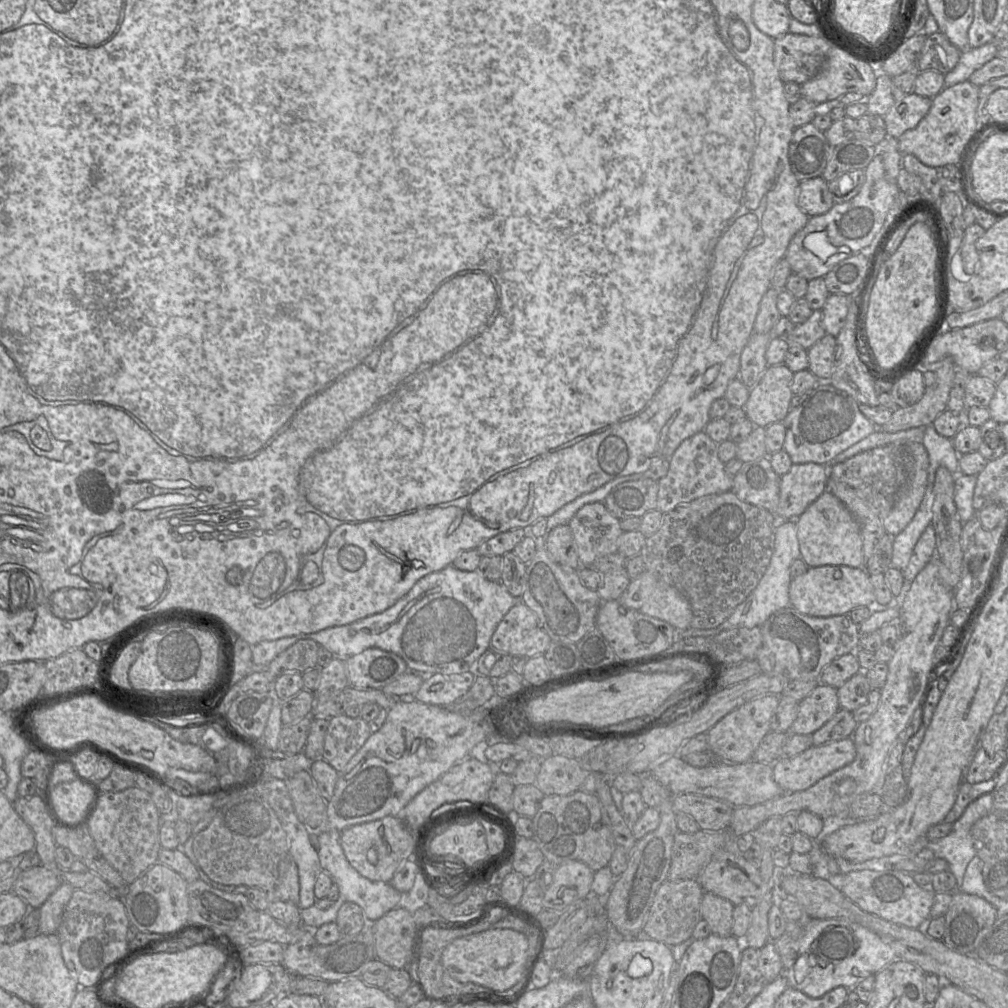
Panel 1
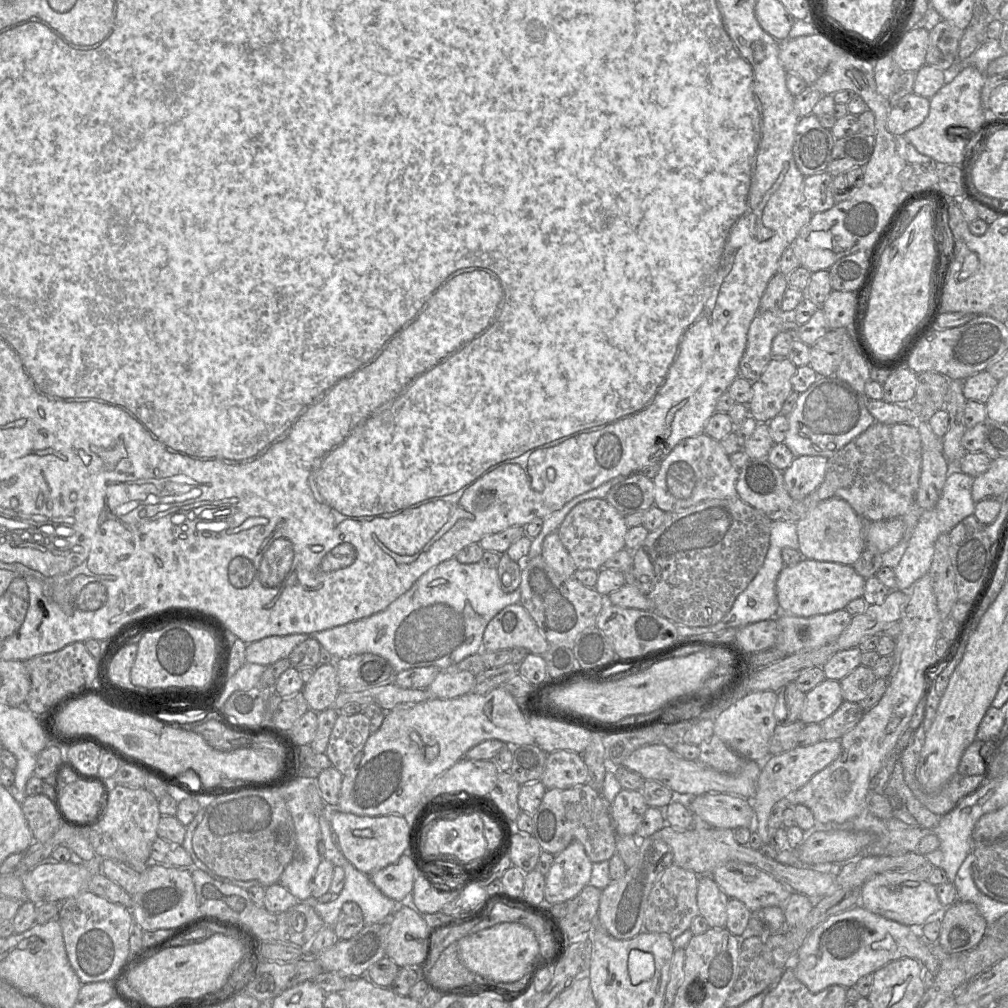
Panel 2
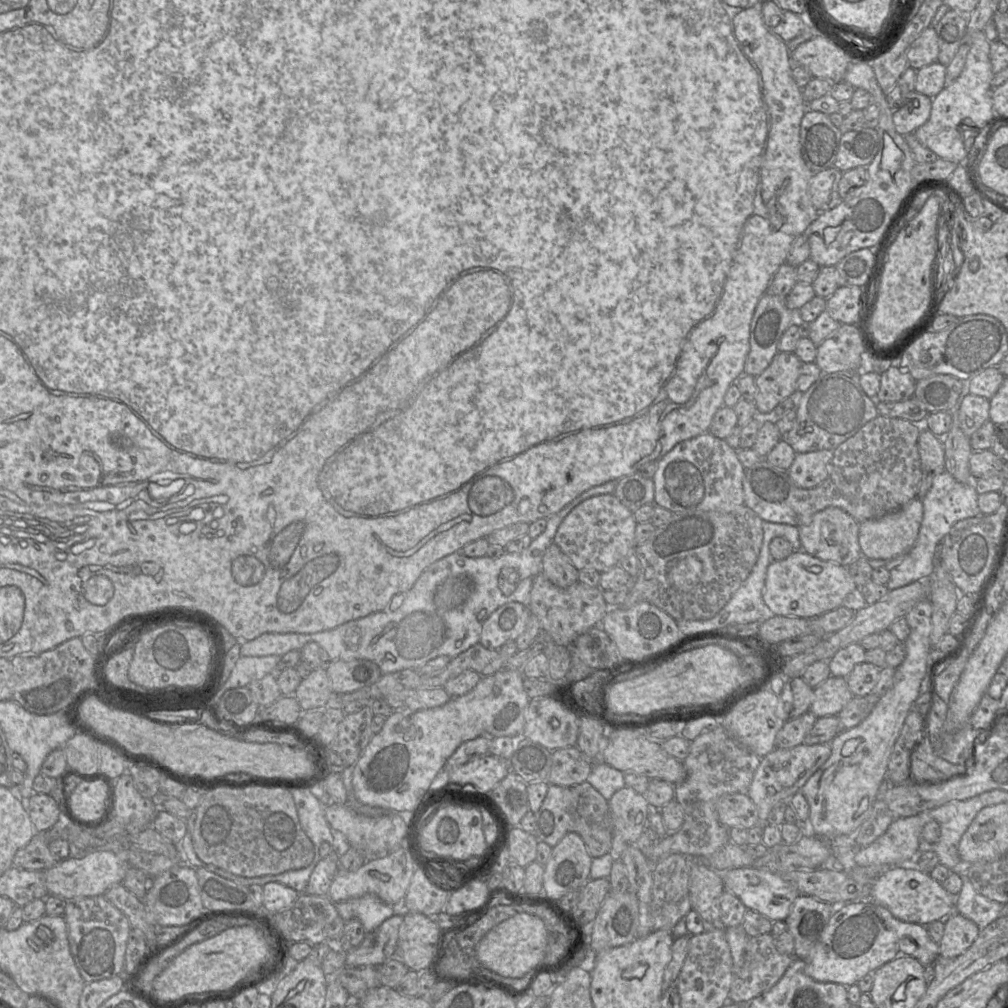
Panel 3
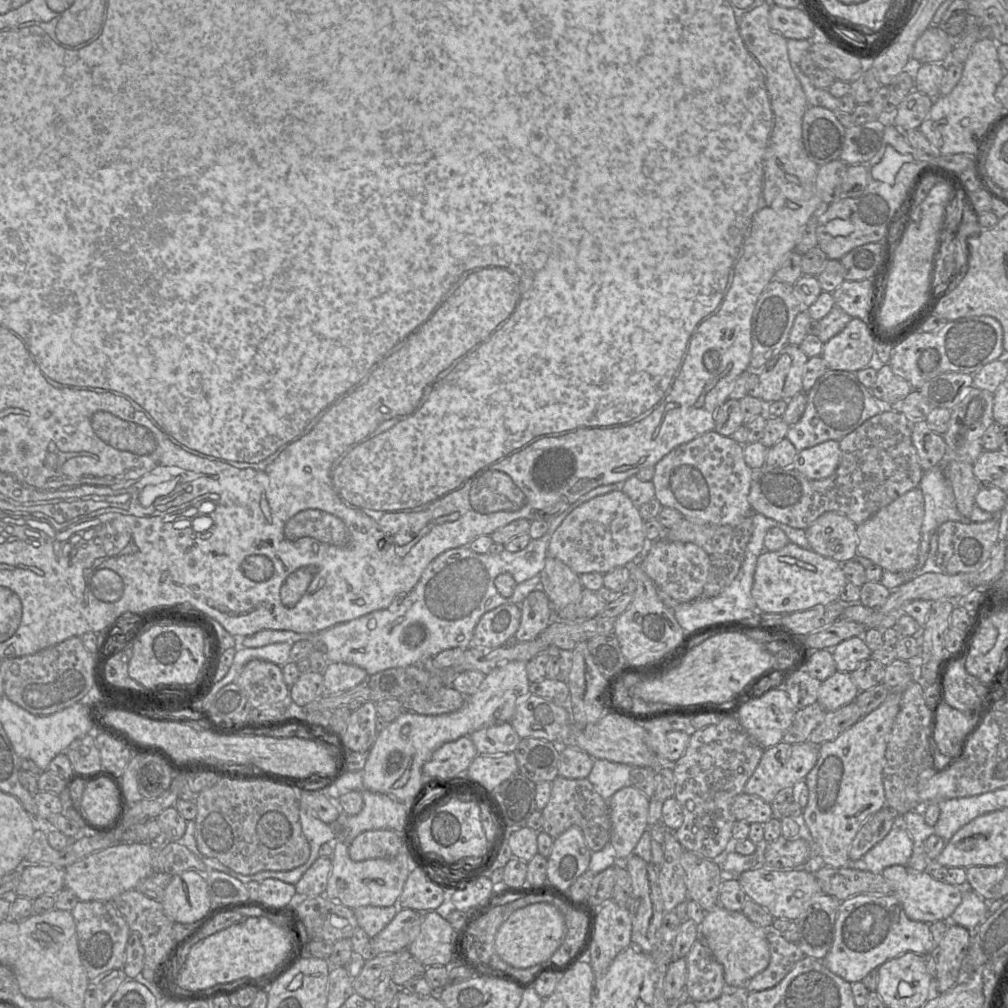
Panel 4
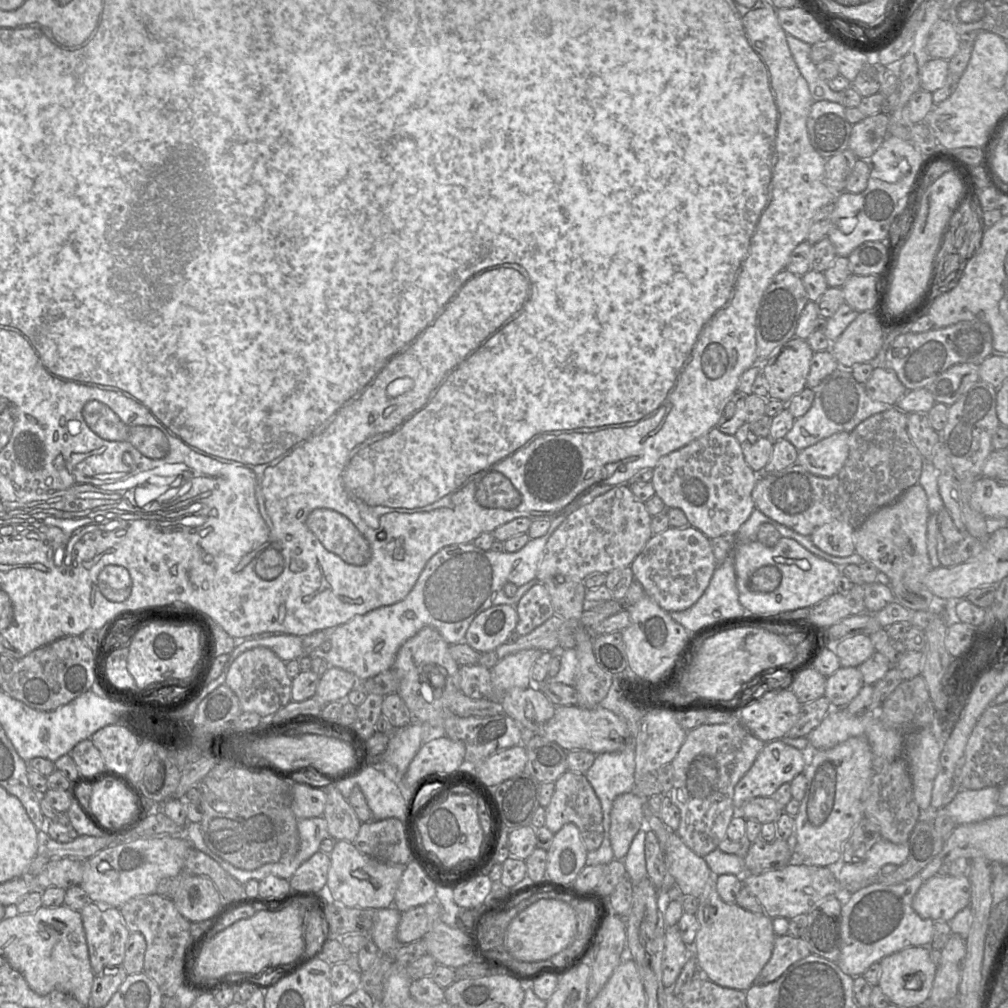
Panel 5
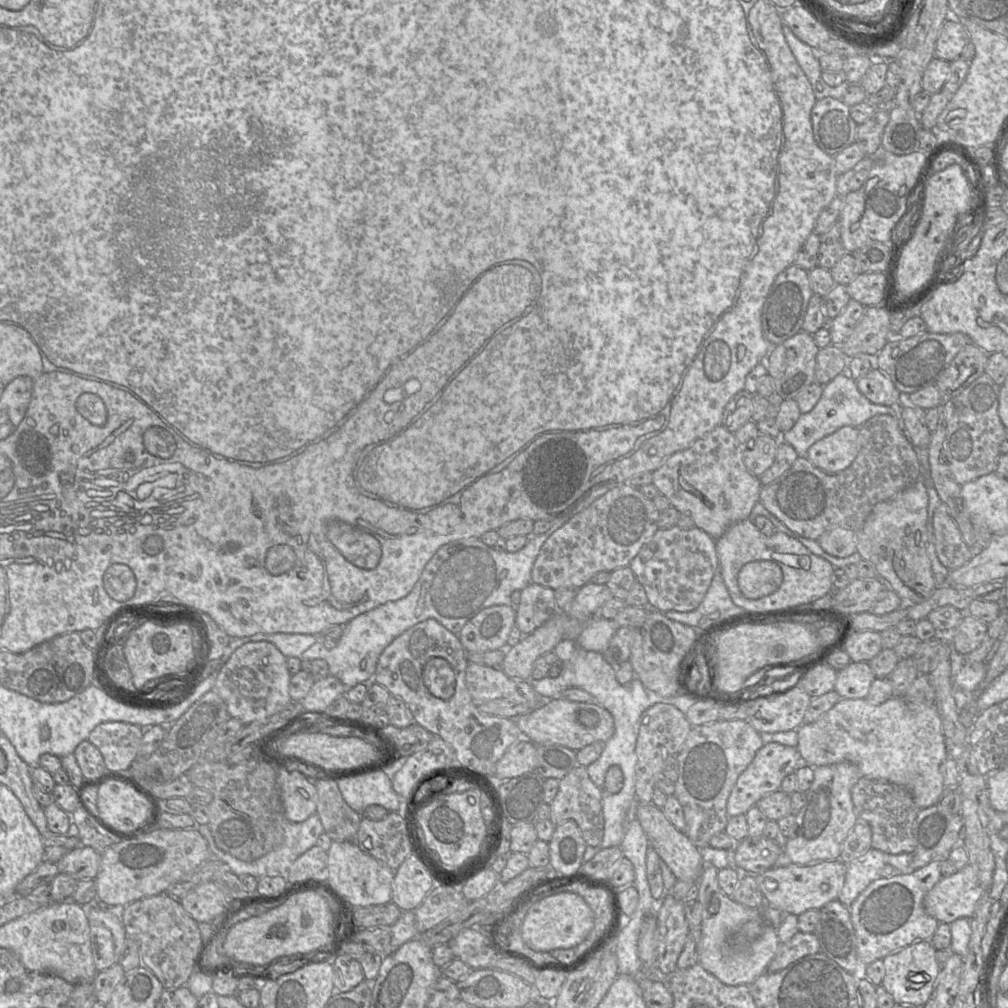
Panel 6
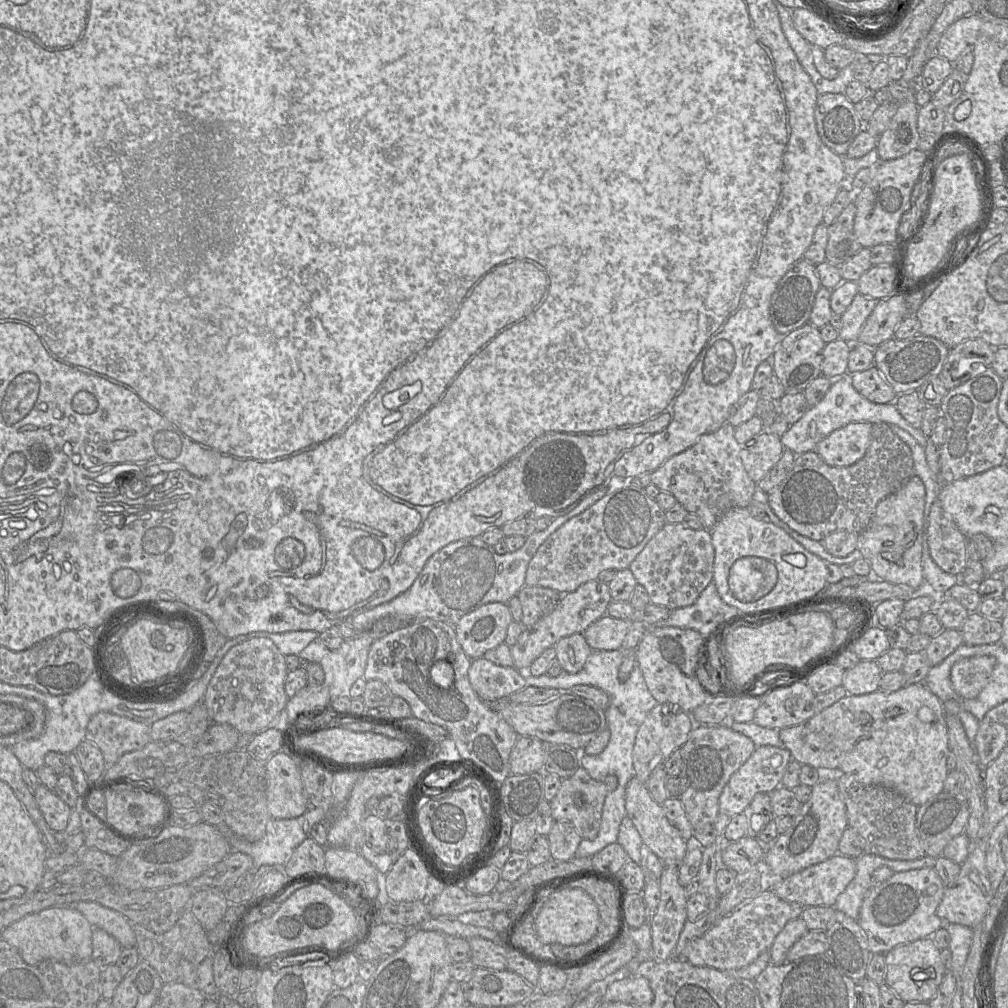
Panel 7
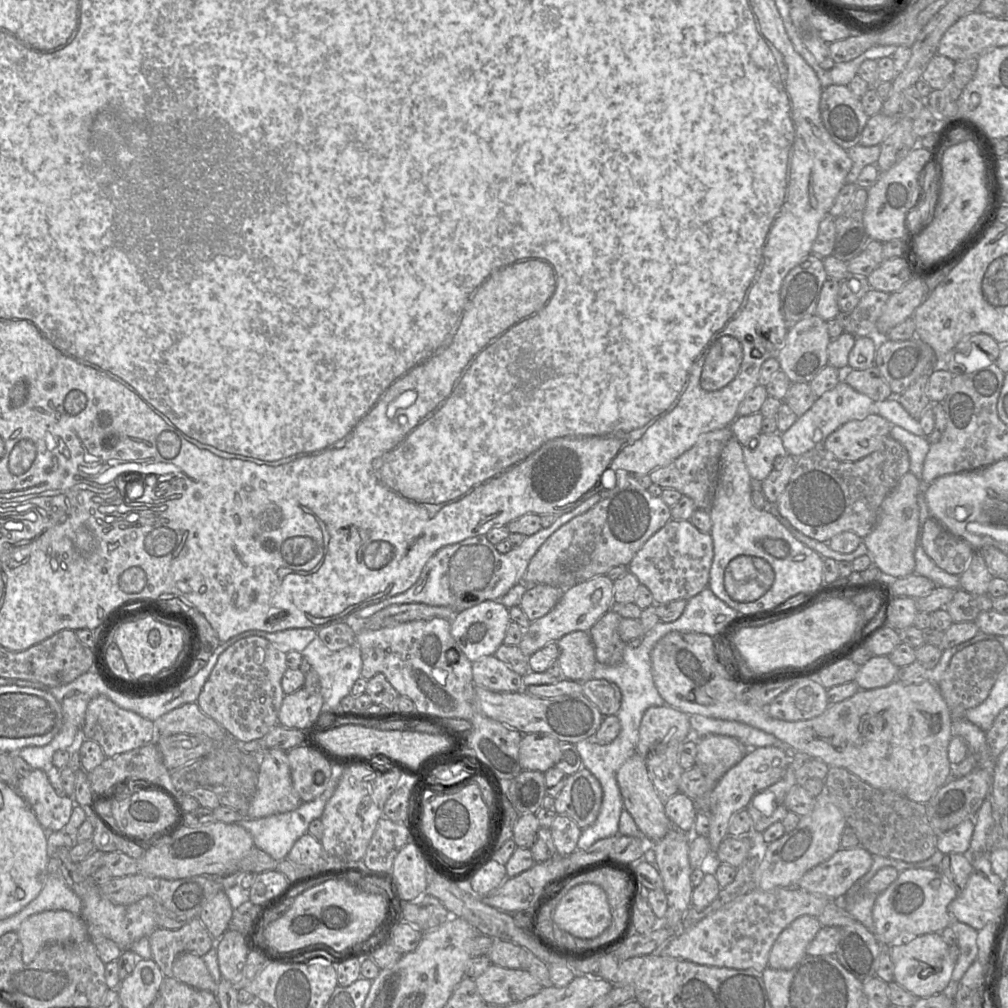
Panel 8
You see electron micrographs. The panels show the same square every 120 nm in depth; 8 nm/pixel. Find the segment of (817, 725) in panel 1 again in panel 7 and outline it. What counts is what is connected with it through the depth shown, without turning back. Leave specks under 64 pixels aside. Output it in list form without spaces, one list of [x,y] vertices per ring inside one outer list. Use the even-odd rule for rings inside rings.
[[[861,660],[845,671],[842,686],[851,695],[873,693],[879,690],[883,674],[875,660]]]

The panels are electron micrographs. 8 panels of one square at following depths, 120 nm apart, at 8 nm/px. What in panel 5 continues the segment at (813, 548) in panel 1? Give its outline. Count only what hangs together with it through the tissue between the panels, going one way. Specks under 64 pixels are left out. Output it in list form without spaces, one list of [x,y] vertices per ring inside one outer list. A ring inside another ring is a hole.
[[[831,521],[818,528],[810,538],[823,552],[835,557],[848,557],[854,554],[855,529],[846,522]]]

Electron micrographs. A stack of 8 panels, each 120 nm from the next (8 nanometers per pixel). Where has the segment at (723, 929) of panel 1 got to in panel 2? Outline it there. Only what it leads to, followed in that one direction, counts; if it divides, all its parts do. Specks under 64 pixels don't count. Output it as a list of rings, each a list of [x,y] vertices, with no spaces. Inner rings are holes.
[[[710,874],[699,875],[697,906],[710,928],[726,926],[729,899]]]

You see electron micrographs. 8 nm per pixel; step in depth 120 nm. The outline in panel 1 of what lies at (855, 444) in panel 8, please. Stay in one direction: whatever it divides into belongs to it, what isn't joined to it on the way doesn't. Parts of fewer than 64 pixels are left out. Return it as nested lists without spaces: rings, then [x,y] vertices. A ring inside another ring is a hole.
[[[813,462],[793,463],[790,470],[780,477],[779,503],[776,510],[777,519],[796,520],[826,490],[827,481],[828,466]]]

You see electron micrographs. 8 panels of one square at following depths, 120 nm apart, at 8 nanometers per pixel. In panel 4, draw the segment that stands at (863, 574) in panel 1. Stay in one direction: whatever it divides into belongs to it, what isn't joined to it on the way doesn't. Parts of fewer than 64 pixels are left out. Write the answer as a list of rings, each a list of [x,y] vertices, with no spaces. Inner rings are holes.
[[[792,542],[778,551],[765,550],[757,559],[752,586],[757,611],[787,615],[838,600],[848,582],[842,564]]]

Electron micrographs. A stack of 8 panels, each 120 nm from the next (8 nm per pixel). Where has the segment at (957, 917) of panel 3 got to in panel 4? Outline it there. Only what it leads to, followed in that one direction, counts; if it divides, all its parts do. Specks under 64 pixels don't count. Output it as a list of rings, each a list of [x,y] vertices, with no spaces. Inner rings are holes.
[[[949,921],[949,928],[935,952],[937,964],[935,993],[947,991],[962,978],[963,960],[968,953],[971,938],[970,930]]]

